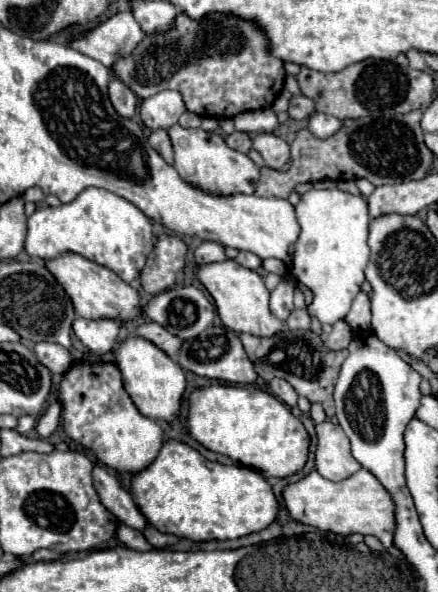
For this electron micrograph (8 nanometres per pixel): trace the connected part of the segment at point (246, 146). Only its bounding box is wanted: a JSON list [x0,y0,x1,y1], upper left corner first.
[225,131,251,153]

